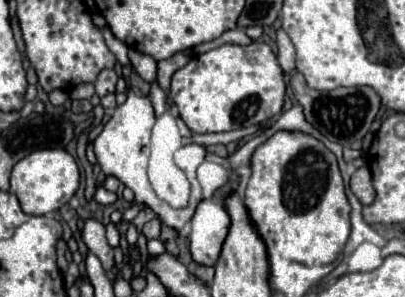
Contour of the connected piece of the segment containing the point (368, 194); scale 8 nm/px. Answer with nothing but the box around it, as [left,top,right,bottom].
[351,167,375,205]

